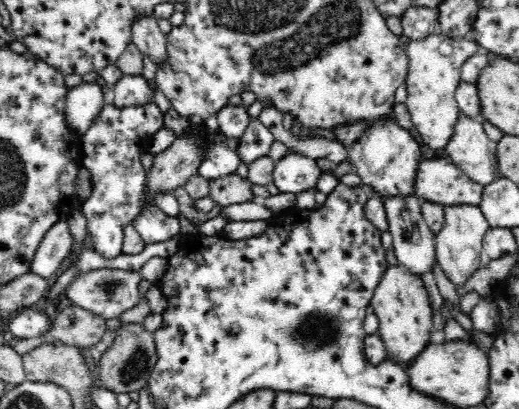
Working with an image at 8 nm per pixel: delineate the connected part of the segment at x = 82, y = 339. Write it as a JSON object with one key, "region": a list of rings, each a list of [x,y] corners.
{"region":[[[68,306],[63,309],[59,313],[53,314],[53,327],[49,329],[49,333],[45,333],[45,337],[33,337],[31,341],[33,341],[33,345],[29,347],[29,349],[33,349],[33,347],[37,347],[37,345],[41,345],[41,343],[49,344],[51,342],[57,341],[59,344],[66,344],[69,346],[79,346],[81,349],[87,351],[91,345],[96,345],[101,341],[101,337],[103,337],[103,333],[107,329],[106,319],[101,316],[79,306]]]}

